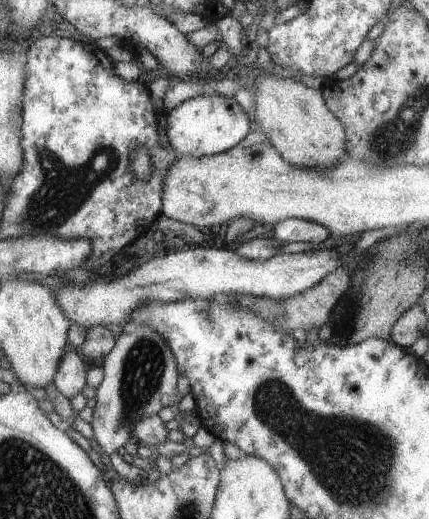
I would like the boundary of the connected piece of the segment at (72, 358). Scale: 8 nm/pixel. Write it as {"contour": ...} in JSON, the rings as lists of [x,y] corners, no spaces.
{"contour":[[[73,348],[64,352],[64,356],[58,364],[53,384],[59,392],[68,398],[68,401],[76,394],[82,393],[82,389],[86,385],[85,365]]]}

